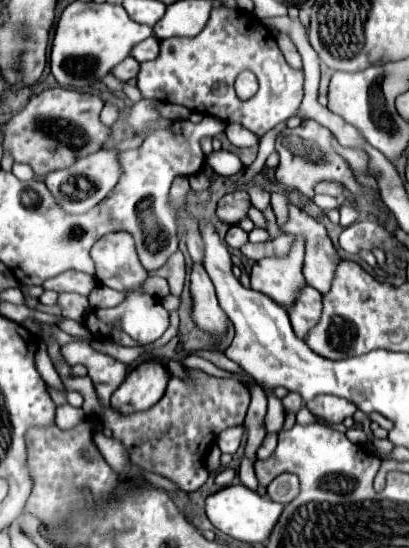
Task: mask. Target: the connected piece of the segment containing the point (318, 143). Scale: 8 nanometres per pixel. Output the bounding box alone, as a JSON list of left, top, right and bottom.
[276,120,364,200]

